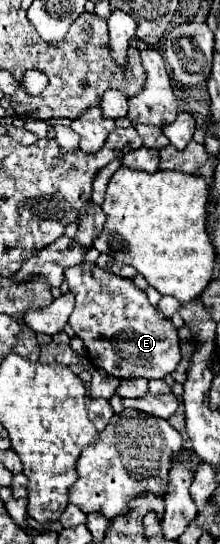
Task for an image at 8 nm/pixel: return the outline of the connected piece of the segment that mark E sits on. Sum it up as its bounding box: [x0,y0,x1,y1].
[64,264,180,380]

